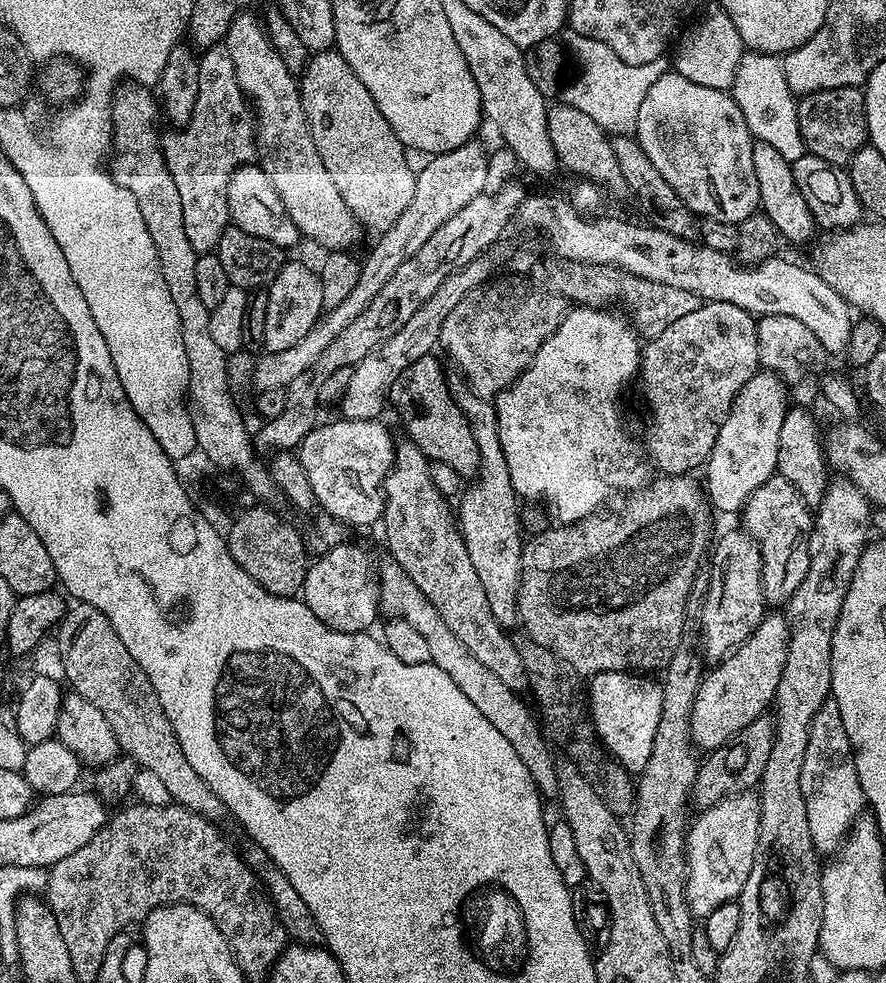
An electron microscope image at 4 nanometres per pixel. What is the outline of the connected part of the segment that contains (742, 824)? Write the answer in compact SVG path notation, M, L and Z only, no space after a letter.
M755 791L739 792L699 815L686 832L686 859L688 905L693 917L703 918L718 906L736 900L742 886L746 886L746 878L750 878L760 837L760 798Z

